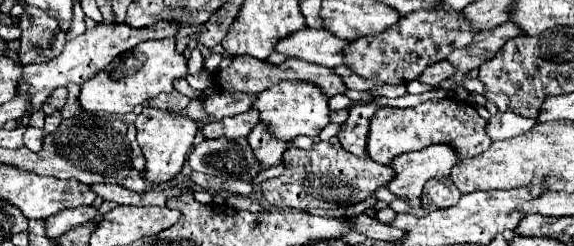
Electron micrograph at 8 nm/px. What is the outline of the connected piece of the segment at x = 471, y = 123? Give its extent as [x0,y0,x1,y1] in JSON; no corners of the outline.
[367,99,491,165]

